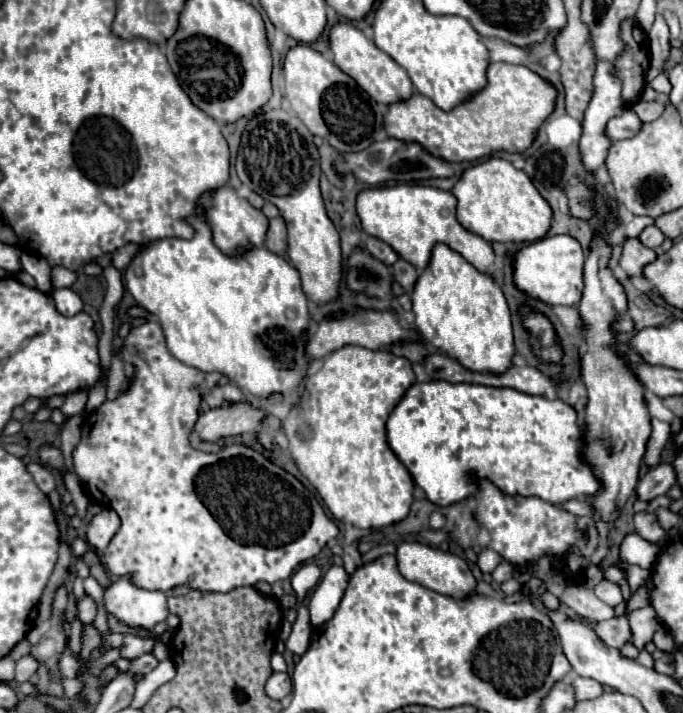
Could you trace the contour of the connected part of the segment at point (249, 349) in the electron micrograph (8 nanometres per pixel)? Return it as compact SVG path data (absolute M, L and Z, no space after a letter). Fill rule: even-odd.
M189 216L185 222L195 230L191 240L153 240L137 252L125 270L127 290L141 308L159 318L167 348L181 362L203 372L221 372L257 400L267 398L271 392L281 392L287 402L297 402L309 366L303 348L309 310L299 272L285 258L271 254L263 246L253 246L241 254L225 254L213 244L211 228L203 220Z

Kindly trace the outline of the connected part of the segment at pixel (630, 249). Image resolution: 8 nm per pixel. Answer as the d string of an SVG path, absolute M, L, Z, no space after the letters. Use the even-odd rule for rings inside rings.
M627 238L623 242L621 250L621 260L619 266L629 274L629 276L641 276L641 268L649 262L655 260L655 252L651 248L645 248L639 238Z

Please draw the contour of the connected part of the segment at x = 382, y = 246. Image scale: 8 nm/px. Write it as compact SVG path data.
M365 238L365 250L369 250L375 258L379 258L381 262L385 262L385 264L393 264L399 256L397 256L397 252L389 246L389 244L385 244L383 240L379 240L379 238Z

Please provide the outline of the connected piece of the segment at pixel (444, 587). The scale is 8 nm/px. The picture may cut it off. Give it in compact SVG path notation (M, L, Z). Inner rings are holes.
M401 542L395 552L397 558L397 568L403 578L419 582L439 594L449 594L449 596L467 596L475 590L475 578L467 566L467 562L455 554L441 552L437 548L431 548L421 542Z

